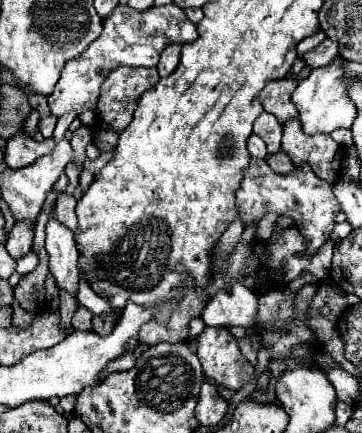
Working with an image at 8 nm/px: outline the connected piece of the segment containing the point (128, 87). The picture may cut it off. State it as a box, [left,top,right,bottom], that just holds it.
[97,66,159,134]

